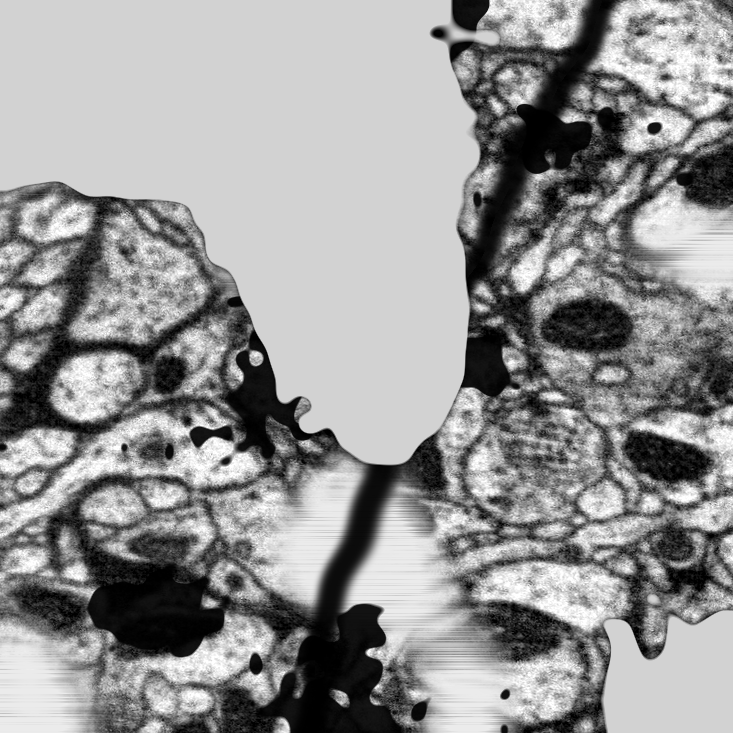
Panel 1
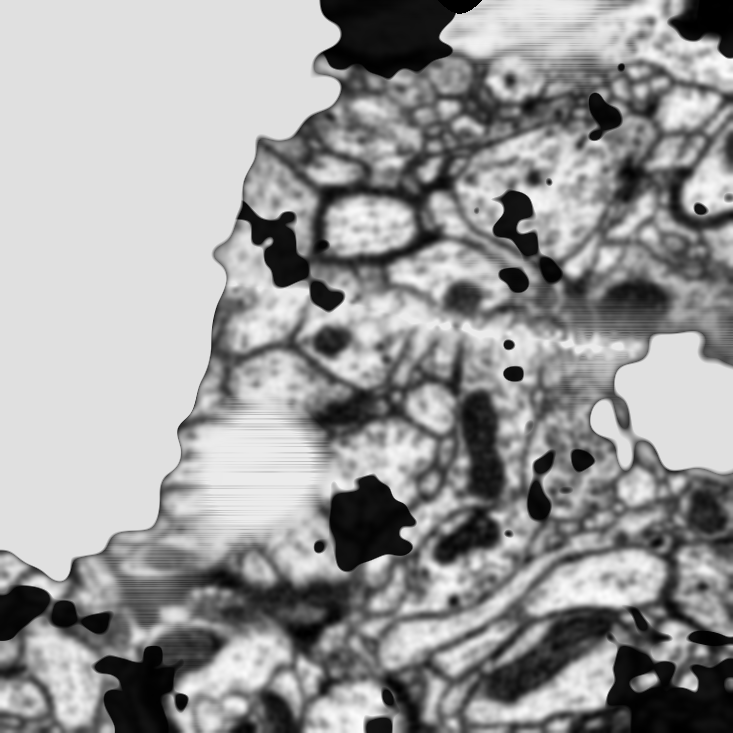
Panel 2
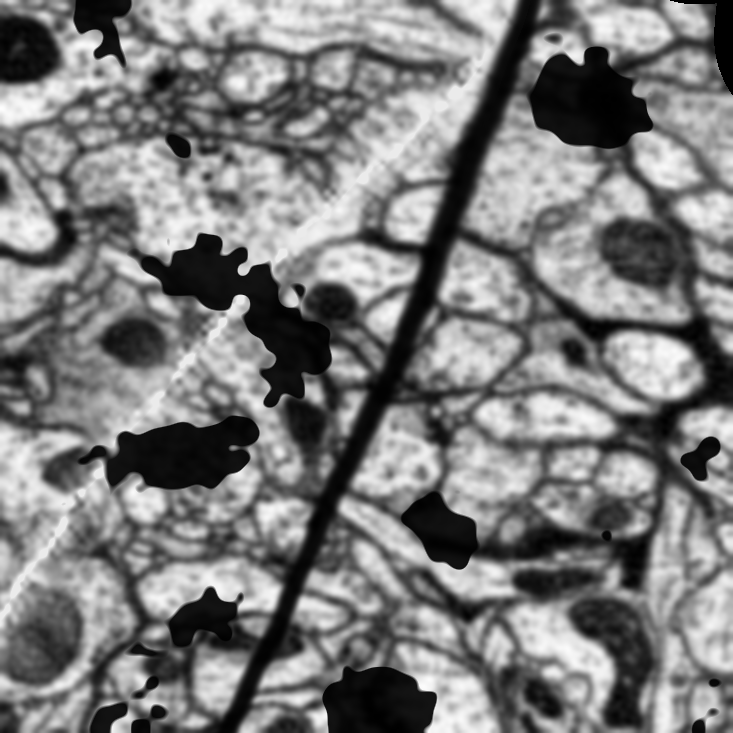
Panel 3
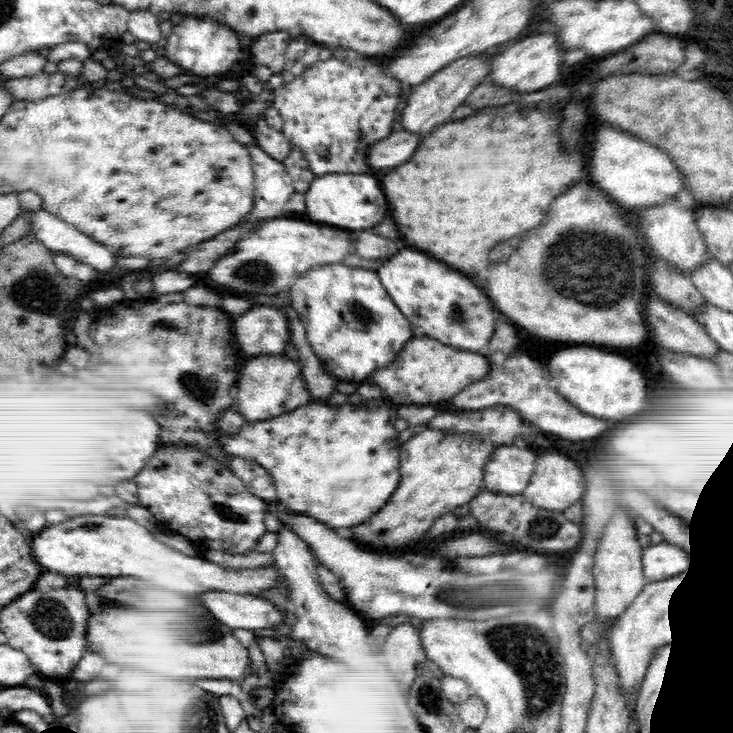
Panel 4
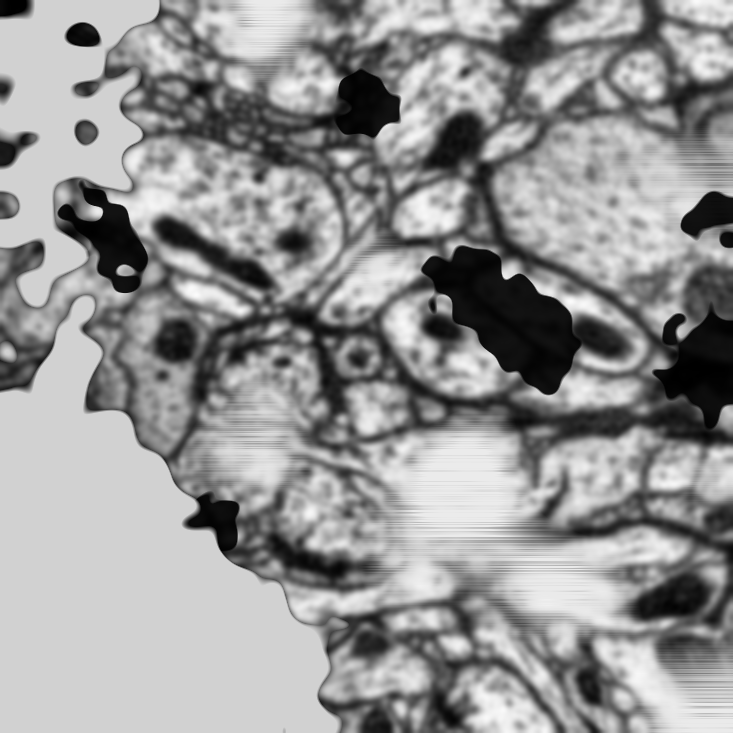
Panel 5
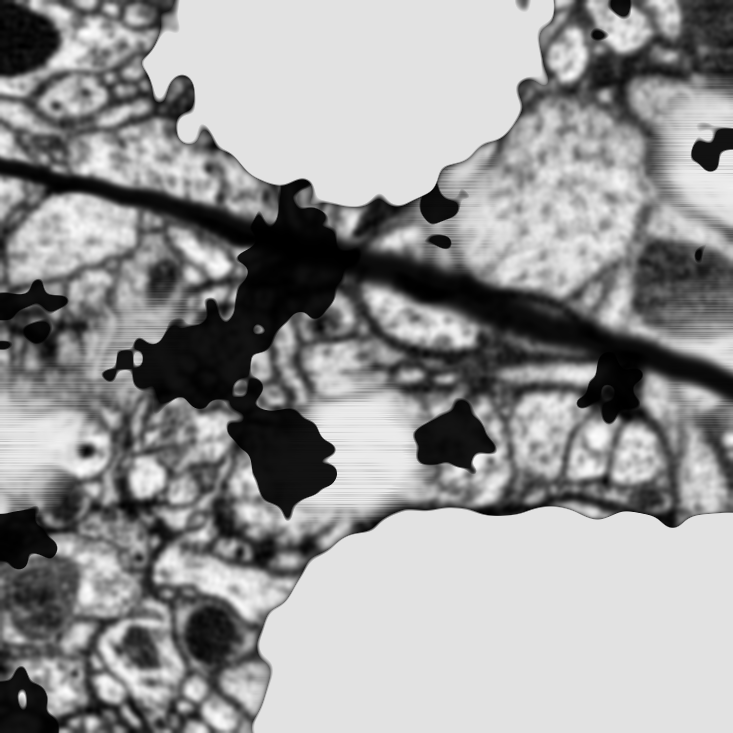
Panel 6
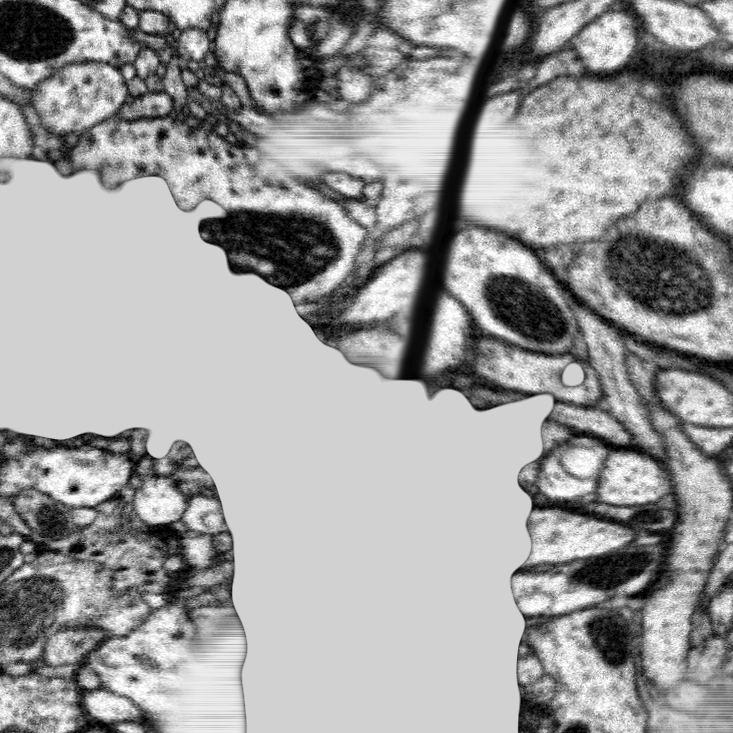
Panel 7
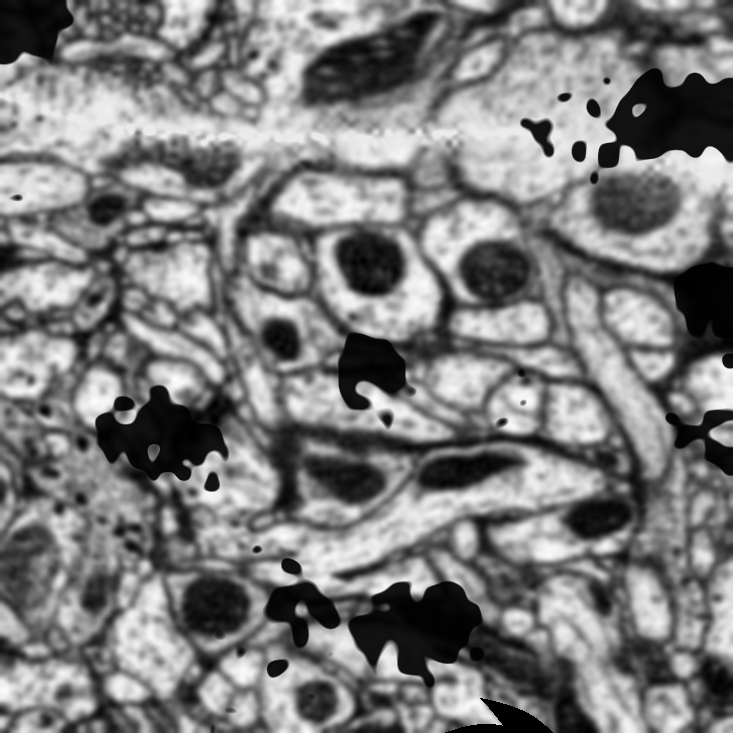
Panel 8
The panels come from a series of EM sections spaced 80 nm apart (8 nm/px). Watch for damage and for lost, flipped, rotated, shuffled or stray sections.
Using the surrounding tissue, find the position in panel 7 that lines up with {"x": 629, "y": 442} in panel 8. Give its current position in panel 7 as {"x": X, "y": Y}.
{"x": 683, "y": 499}

